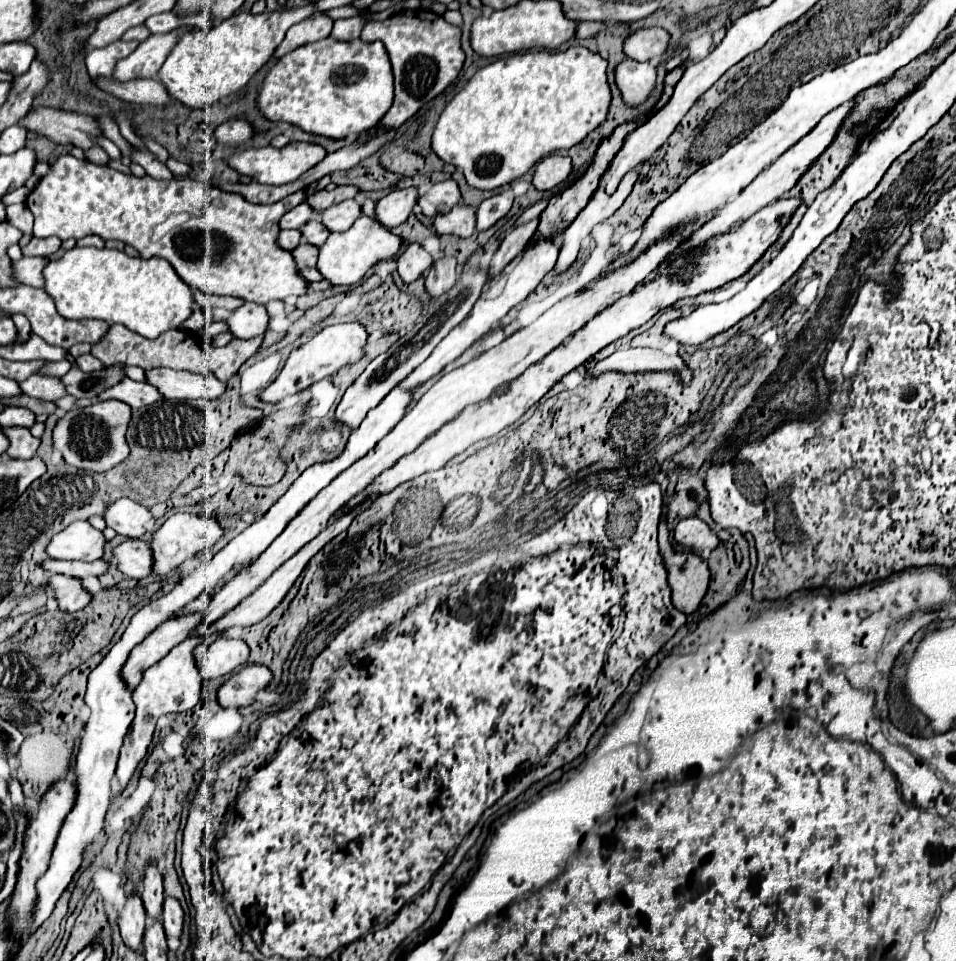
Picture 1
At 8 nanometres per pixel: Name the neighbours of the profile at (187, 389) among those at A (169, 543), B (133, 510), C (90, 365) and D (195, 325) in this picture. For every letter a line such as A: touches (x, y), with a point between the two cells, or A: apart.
A: apart
B: apart
C: apart
D: apart

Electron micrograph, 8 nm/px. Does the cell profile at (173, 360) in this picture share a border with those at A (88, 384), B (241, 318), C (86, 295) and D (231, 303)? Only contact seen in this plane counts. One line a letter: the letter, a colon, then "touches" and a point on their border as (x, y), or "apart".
A: touches (114, 365)
B: touches (247, 338)
C: touches (139, 333)
D: apart

